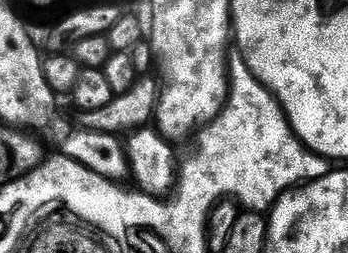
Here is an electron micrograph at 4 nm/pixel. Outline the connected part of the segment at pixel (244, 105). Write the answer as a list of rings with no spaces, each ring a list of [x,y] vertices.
[[[236,51],[230,52],[229,55],[229,76],[229,100],[225,102],[221,114],[200,130],[201,142],[197,145],[197,154],[186,165],[184,162],[179,173],[179,185],[189,189],[193,197],[197,197],[197,189],[205,189],[205,193],[209,193],[209,197],[215,198],[216,201],[236,199],[246,210],[268,211],[272,209],[278,197],[288,193],[290,189],[326,177],[331,171],[331,165],[326,158],[310,151],[297,138],[280,103],[251,75],[241,54]]]

